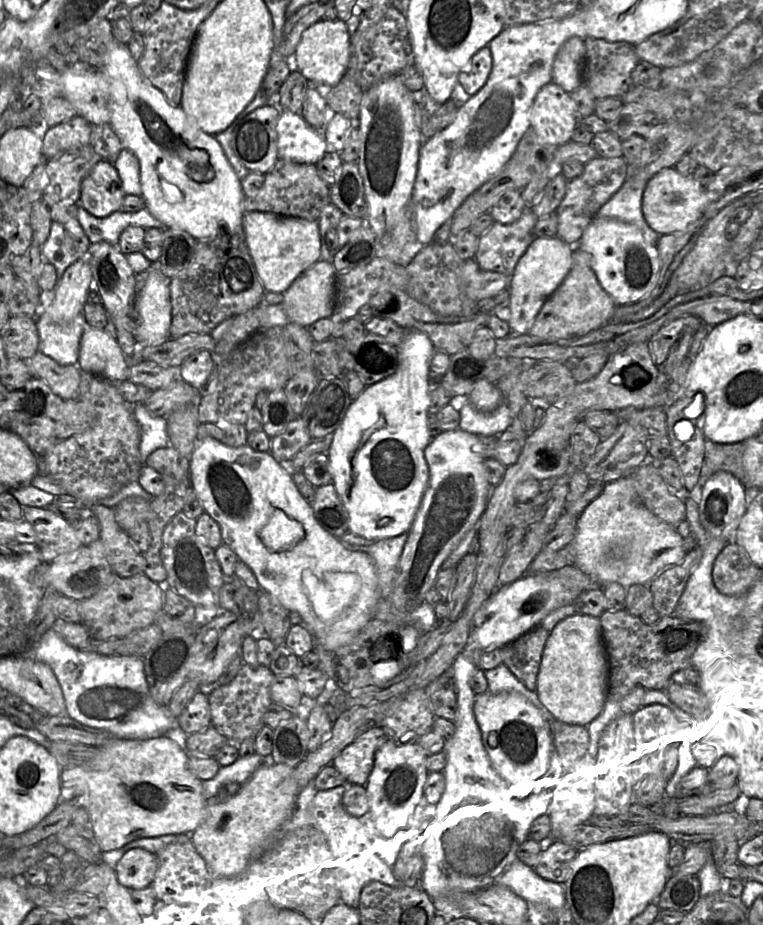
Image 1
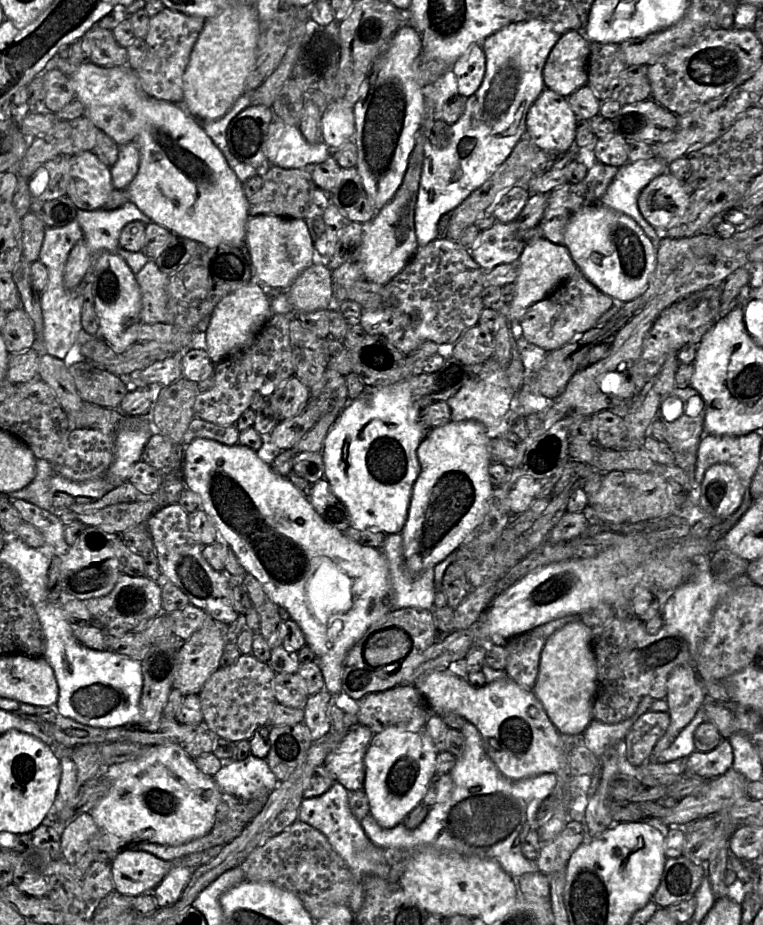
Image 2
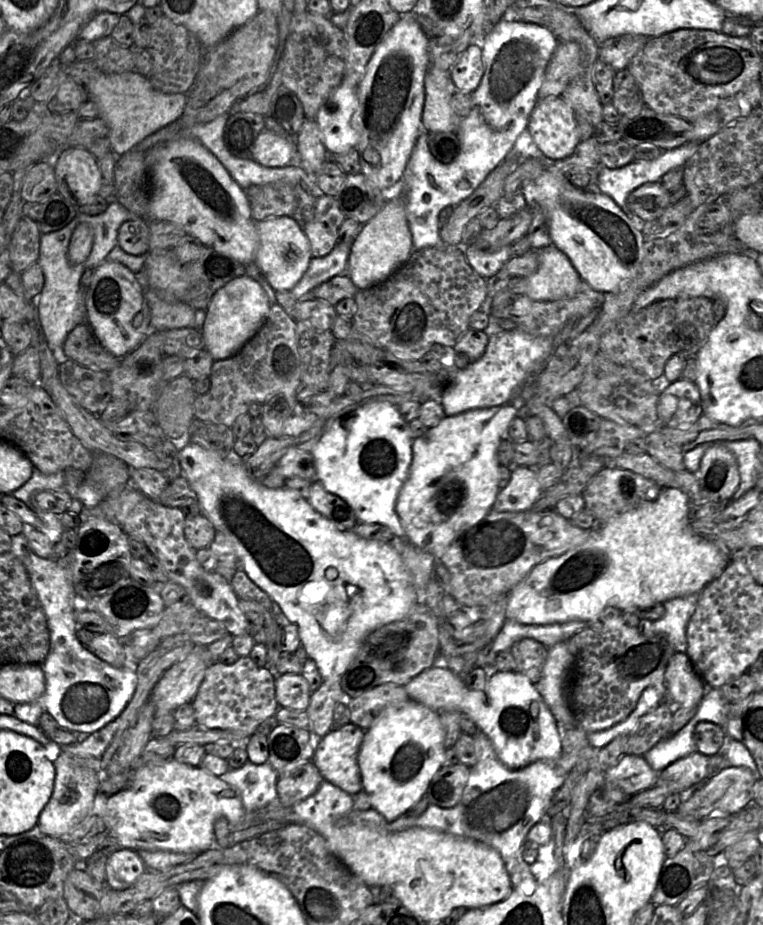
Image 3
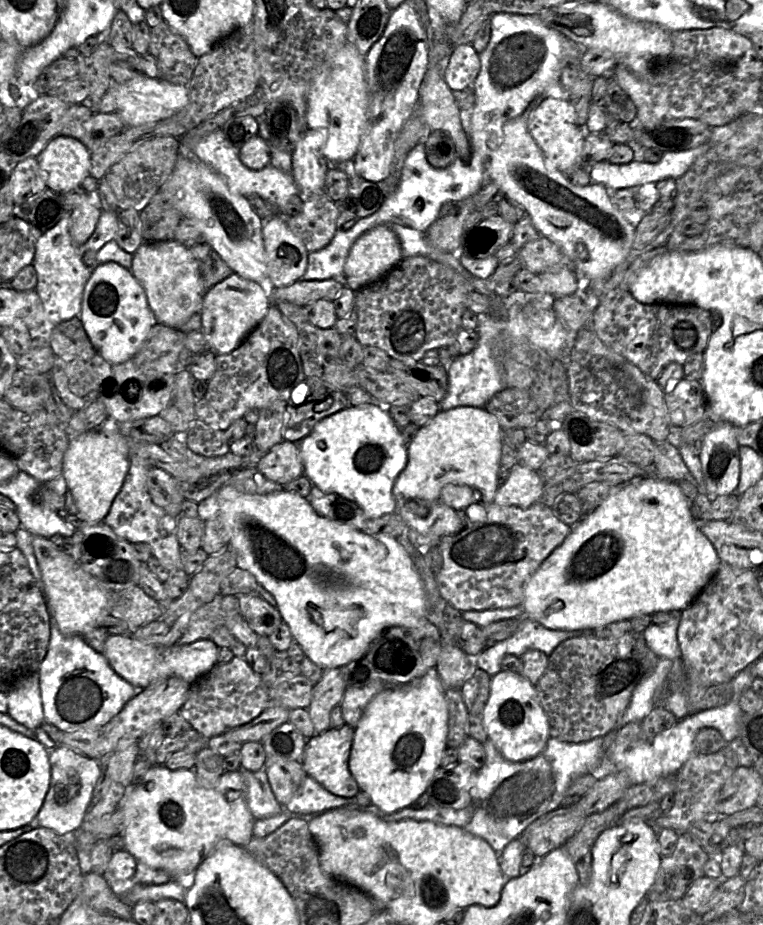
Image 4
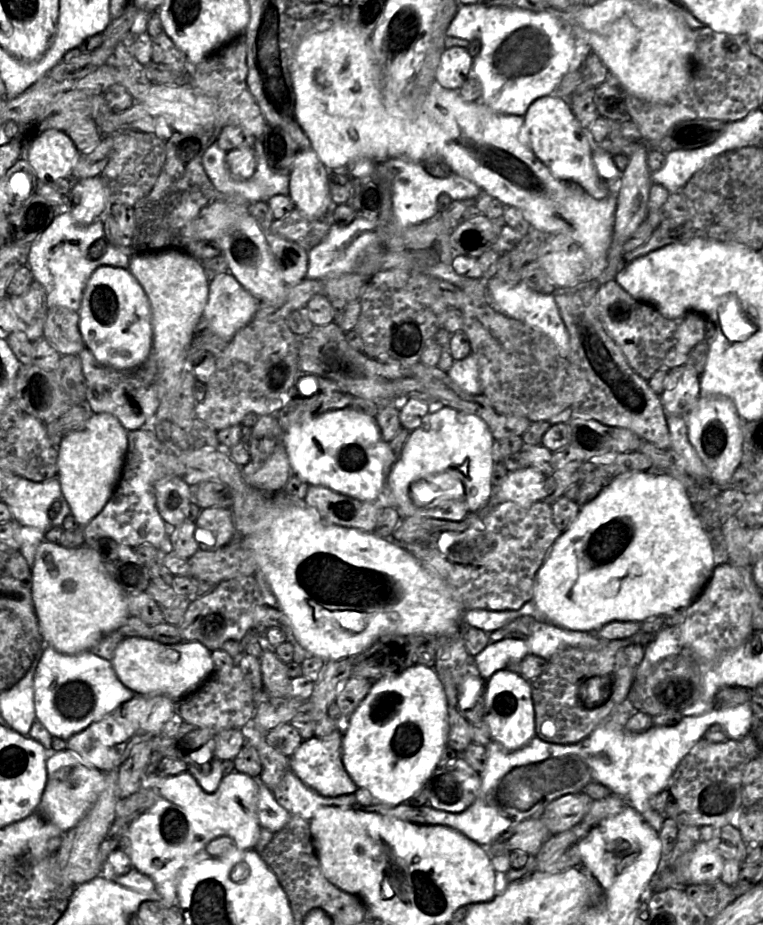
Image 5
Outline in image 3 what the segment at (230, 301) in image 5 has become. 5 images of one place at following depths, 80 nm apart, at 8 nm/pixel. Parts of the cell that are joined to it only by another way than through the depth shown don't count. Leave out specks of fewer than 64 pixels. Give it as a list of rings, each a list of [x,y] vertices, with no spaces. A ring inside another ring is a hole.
[[[248,275],[235,278],[220,288],[209,303],[202,327],[205,348],[213,359],[225,360],[238,353],[263,326],[268,318],[270,306],[263,287]]]

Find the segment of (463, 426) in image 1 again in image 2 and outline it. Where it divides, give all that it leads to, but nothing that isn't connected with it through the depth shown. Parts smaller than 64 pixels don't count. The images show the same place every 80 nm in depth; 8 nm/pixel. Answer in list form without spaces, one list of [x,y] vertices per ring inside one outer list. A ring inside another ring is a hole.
[[[492,356],[482,367],[480,374],[468,381],[455,395],[447,400],[451,410],[451,419],[455,422],[477,421],[490,432],[491,438],[501,437],[509,430],[506,414],[511,410],[514,392],[509,384],[507,370]]]

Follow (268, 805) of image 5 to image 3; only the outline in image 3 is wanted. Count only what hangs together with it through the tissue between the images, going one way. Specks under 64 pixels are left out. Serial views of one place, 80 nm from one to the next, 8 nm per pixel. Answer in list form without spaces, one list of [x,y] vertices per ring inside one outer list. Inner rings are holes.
[[[247,760],[241,768],[229,768],[219,777],[239,790],[246,812],[261,810],[277,797],[278,773],[268,762],[258,765]]]

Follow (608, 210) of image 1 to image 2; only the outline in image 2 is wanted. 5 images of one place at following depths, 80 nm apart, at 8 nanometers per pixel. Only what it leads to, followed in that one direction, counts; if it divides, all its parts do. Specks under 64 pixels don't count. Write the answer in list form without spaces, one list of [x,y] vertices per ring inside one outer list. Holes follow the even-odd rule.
[[[657,157],[627,162],[619,168],[600,203],[631,217],[652,241],[657,241],[662,233],[643,218],[637,199],[651,180],[668,171],[668,166],[669,163]]]

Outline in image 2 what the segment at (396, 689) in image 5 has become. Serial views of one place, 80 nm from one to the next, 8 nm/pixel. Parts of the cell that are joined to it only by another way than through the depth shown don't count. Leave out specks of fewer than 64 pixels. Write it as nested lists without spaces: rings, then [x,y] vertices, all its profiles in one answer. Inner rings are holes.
[[[390,726],[374,733],[364,757],[364,791],[368,796],[370,814],[384,828],[401,823],[405,816],[423,802],[428,784],[434,776],[437,753],[426,729],[409,731]]]

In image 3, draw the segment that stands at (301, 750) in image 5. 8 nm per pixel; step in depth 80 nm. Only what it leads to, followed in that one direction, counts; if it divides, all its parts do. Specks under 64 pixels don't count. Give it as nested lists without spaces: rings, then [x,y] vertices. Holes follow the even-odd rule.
[[[352,723],[331,729],[319,739],[312,758],[324,780],[350,795],[363,789],[358,753],[364,736],[365,730]]]

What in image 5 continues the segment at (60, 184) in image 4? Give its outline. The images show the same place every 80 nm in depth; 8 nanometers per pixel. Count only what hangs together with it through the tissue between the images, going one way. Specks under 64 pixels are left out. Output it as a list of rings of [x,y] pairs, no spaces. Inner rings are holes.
[[[58,129],[42,132],[27,151],[27,160],[38,180],[45,183],[69,179],[80,156],[72,139]]]

